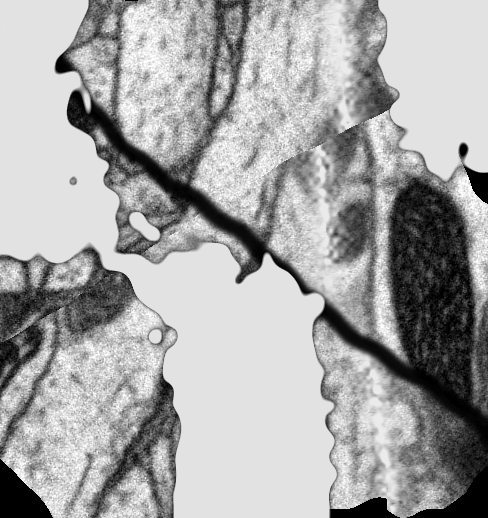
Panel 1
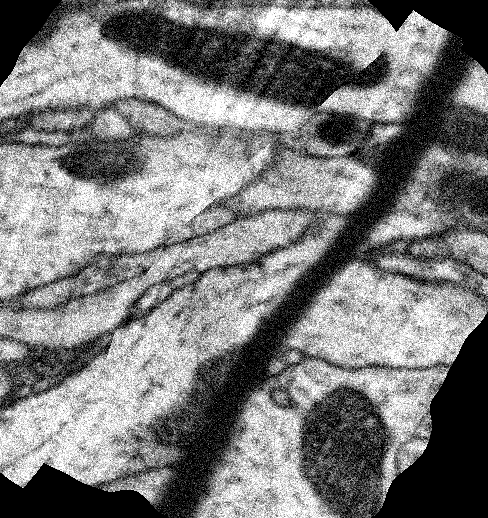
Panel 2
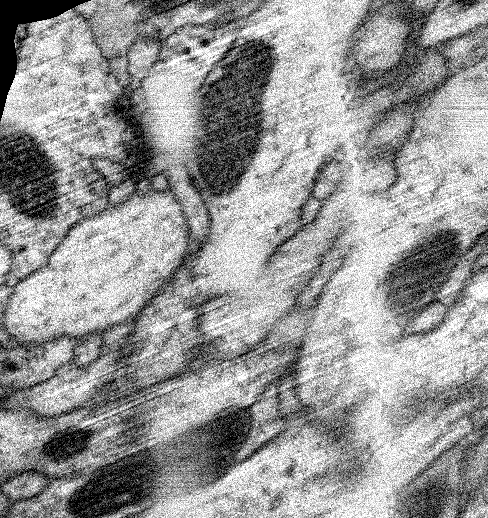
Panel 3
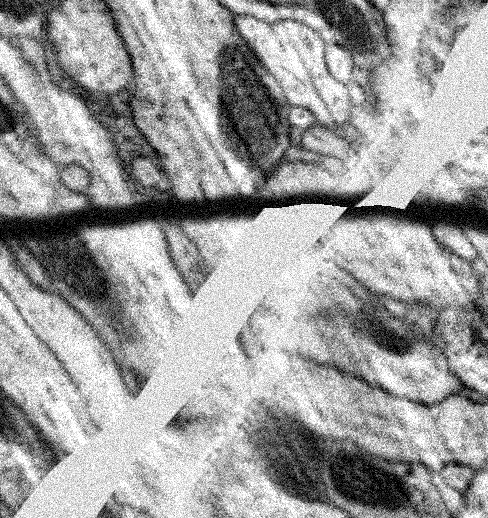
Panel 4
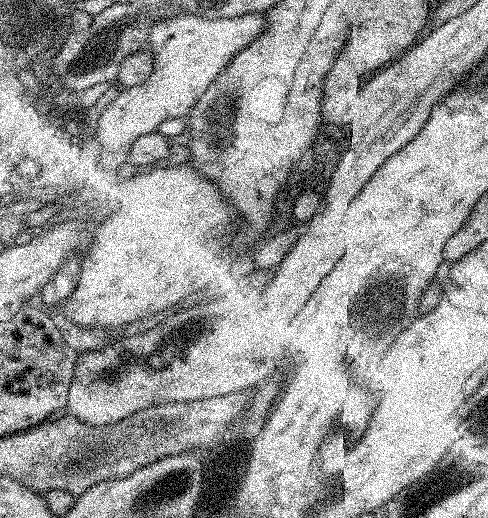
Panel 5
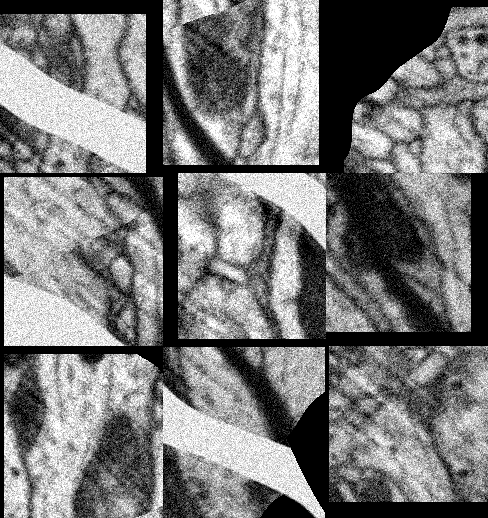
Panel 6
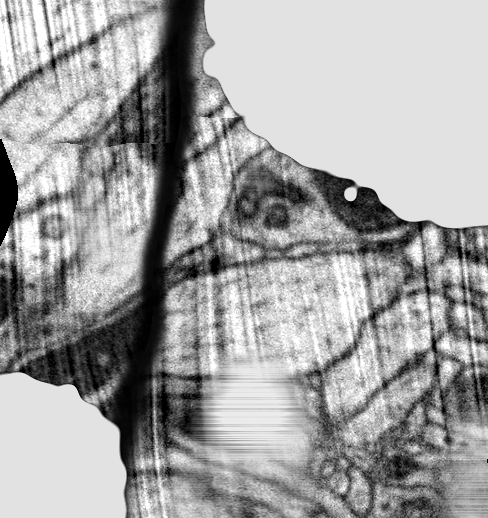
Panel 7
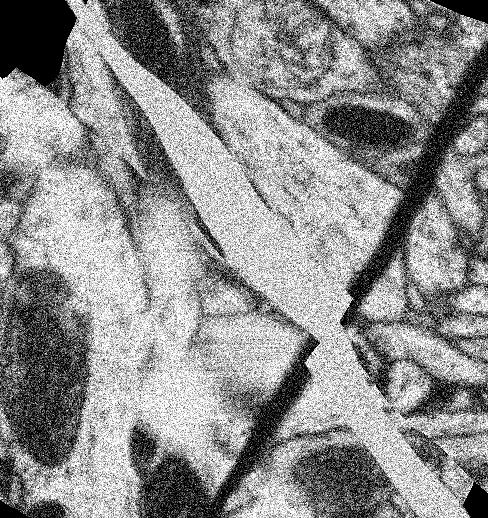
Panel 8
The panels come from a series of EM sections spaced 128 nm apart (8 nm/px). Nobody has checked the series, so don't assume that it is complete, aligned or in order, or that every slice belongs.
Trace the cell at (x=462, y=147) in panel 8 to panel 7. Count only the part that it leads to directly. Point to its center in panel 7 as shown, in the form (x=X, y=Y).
(x=358, y=497)

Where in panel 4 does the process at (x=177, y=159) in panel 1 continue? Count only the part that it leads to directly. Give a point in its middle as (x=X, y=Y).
(x=375, y=229)

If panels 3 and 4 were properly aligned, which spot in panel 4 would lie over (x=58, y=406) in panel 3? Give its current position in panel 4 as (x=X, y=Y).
(x=442, y=398)

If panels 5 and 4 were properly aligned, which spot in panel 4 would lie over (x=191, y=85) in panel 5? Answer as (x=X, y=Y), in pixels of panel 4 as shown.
(x=282, y=82)

